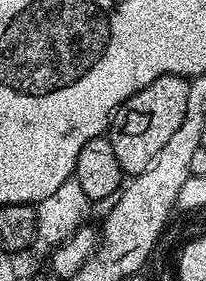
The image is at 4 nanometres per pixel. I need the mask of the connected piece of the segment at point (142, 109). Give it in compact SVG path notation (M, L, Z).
M169 73L156 79L148 87L134 93L110 118L108 136L116 159L120 159L123 174L142 173L156 159L157 153L168 143L176 127L184 123L184 111L188 111L188 87L190 81Z

